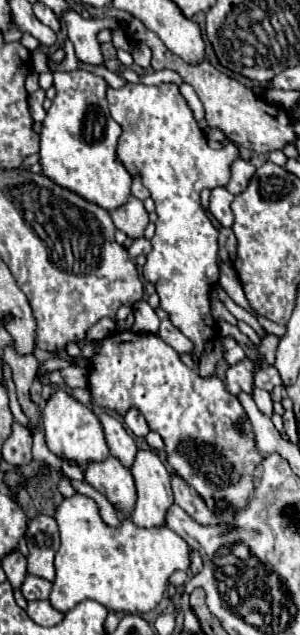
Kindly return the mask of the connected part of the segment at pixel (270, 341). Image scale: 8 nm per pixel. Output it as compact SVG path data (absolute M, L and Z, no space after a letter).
M267 335L267 337L261 341L259 351L265 355L265 359L267 359L269 365L273 365L273 355L275 355L277 343L279 343L279 337L275 337L275 335Z

